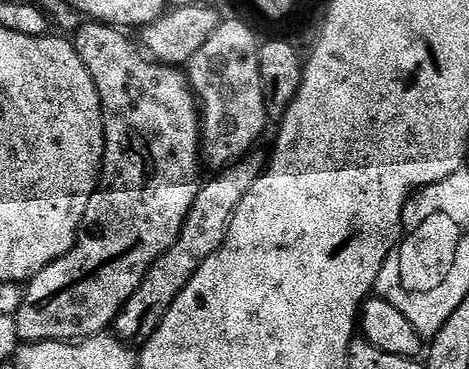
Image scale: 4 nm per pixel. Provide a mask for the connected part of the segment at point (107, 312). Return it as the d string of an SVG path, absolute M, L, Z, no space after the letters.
M81 22L74 46L86 73L94 81L104 114L104 166L96 191L86 205L76 243L24 287L22 305L16 312L16 337L21 344L70 343L105 334L115 324L120 310L134 297L146 273L178 241L182 225L202 186L202 136L200 109L188 76L179 66L149 57L110 23Z

